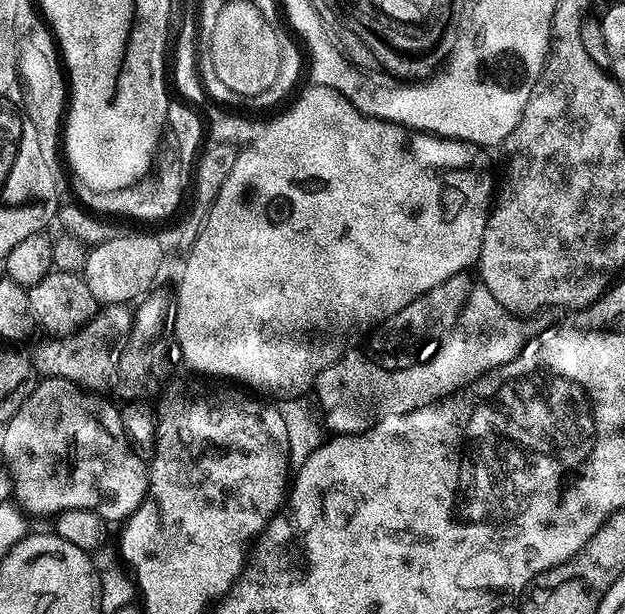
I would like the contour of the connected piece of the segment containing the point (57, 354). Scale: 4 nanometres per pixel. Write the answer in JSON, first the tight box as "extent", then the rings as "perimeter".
{"extent":[26,305,133,393],"perimeter":[[[105,305],[88,324],[75,333],[43,338],[27,349],[26,355],[34,371],[42,378],[66,378],[83,390],[91,393],[109,393],[121,378],[117,359],[112,356],[114,342],[125,337],[130,331],[133,313],[127,305]]]}

